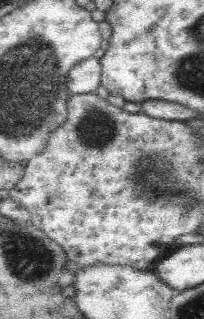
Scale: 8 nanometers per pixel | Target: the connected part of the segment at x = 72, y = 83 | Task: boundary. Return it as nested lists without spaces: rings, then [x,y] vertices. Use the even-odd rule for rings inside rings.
[[[88,57],[76,63],[66,72],[66,91],[68,96],[93,93],[99,85],[100,62],[94,57]]]

